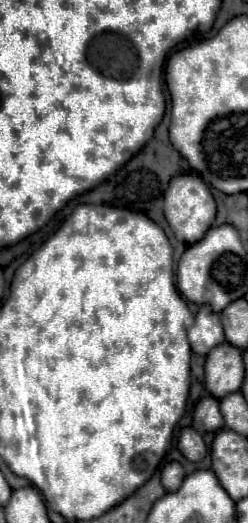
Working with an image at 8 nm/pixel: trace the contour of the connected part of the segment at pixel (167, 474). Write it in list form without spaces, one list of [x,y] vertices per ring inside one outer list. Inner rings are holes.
[[[172,461],[168,465],[164,465],[162,469],[162,485],[166,491],[176,491],[184,481],[184,469],[178,461]]]

